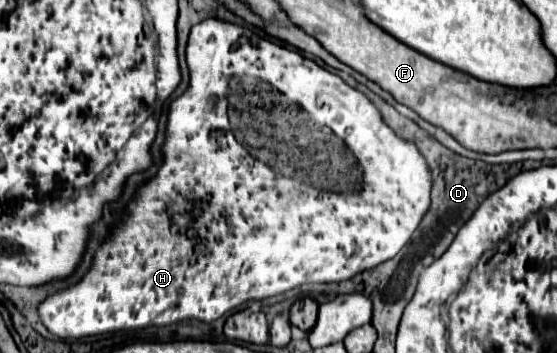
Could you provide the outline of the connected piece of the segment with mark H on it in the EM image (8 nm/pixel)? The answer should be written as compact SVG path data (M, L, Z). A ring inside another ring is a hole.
M214 17L204 19L192 27L188 47L186 47L186 61L190 67L190 79L194 79L194 81L186 89L186 93L180 95L170 105L168 139L166 139L166 147L164 147L164 165L158 169L158 175L152 181L148 181L148 185L144 185L138 191L136 199L128 205L128 213L116 225L116 229L112 233L114 237L108 239L102 247L98 247L98 251L94 255L94 265L84 275L84 279L78 285L70 285L68 289L50 295L38 307L42 323L48 327L48 331L52 331L58 337L86 337L86 335L120 331L120 329L170 325L170 323L178 323L184 319L198 319L198 321L210 323L210 321L216 321L218 317L222 317L226 311L246 303L248 299L264 299L264 297L294 289L302 283L330 283L330 281L350 279L352 275L356 275L368 267L376 267L376 265L392 259L392 255L396 255L400 251L400 247L404 247L404 243L408 243L408 239L420 225L420 219L428 211L432 181L430 181L430 171L428 171L428 165L424 163L424 157L414 147L414 143L396 137L396 133L382 121L380 111L376 111L376 107L364 93L346 85L338 75L322 69L312 59L306 59L292 49L286 49L278 43L272 43L272 41L252 33L248 27L234 25L234 23L228 23L222 19L214 19Z

